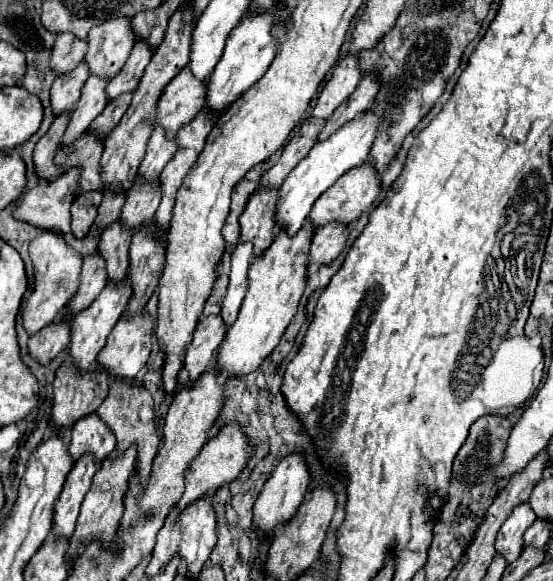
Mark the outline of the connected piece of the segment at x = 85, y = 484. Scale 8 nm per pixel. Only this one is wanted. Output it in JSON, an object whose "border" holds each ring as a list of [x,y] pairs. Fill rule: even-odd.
{"border":[[[83,455],[75,461],[69,479],[65,481],[65,491],[61,491],[61,499],[57,499],[57,519],[53,523],[51,537],[71,537],[75,529],[75,521],[79,515],[79,507],[91,487],[93,475],[99,465],[95,455]]]}

